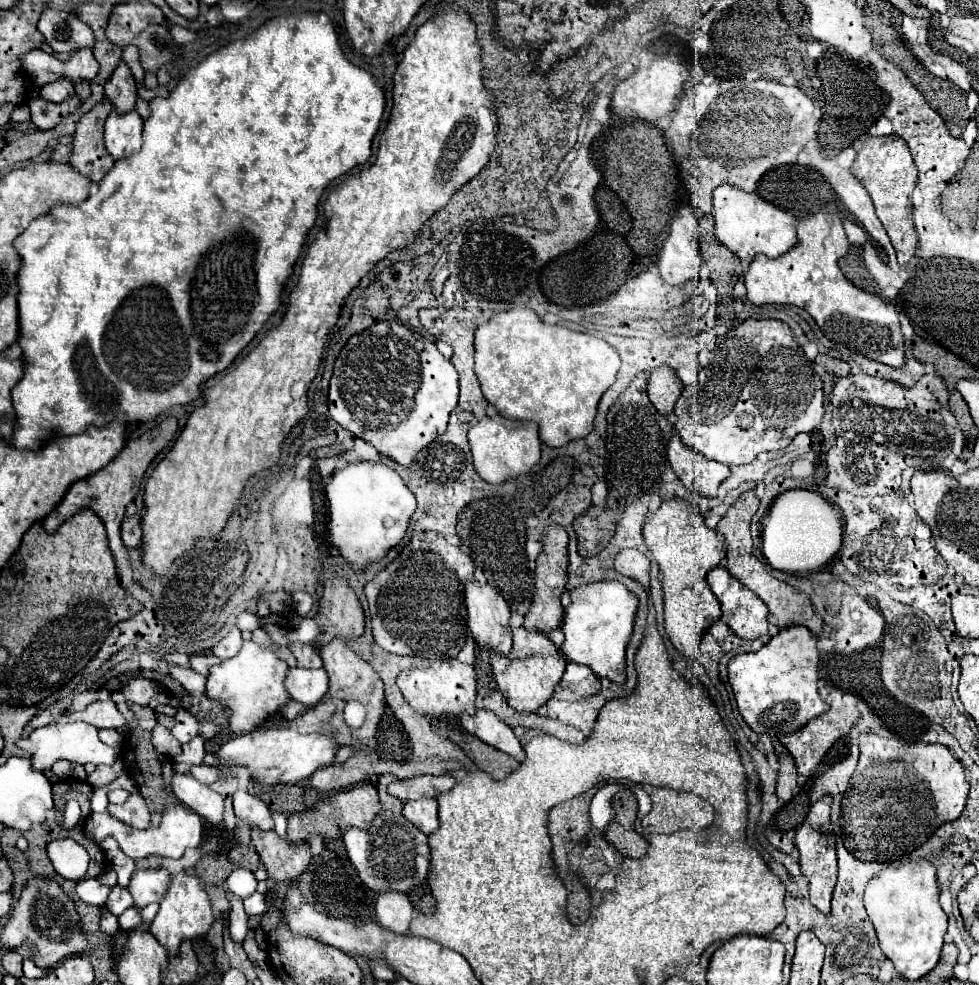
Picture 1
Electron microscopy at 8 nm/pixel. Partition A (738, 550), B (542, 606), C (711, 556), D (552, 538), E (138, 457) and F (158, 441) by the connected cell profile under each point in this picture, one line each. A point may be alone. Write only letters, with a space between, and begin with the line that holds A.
A
B D
C
E F

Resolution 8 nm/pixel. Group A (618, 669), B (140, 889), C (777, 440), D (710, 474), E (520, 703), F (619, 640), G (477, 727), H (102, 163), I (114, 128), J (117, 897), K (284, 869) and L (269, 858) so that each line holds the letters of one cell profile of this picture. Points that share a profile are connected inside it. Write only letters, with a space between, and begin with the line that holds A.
A F
B
C
D
E
G
H
I
J
K L

